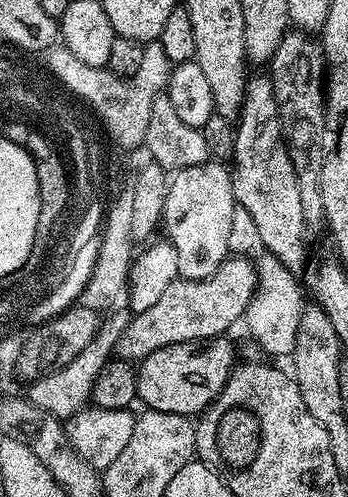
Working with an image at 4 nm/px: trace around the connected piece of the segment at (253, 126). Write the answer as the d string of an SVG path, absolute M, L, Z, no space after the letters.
M252 74L247 77L245 98L235 121L234 154L230 161L232 197L239 208L250 210L250 215L258 225L261 245L279 258L289 272L300 274L308 260L308 240L304 235L309 235L310 229L302 218L298 178L294 178L294 162L290 162L290 154L282 138L272 78L271 75L263 75Z

